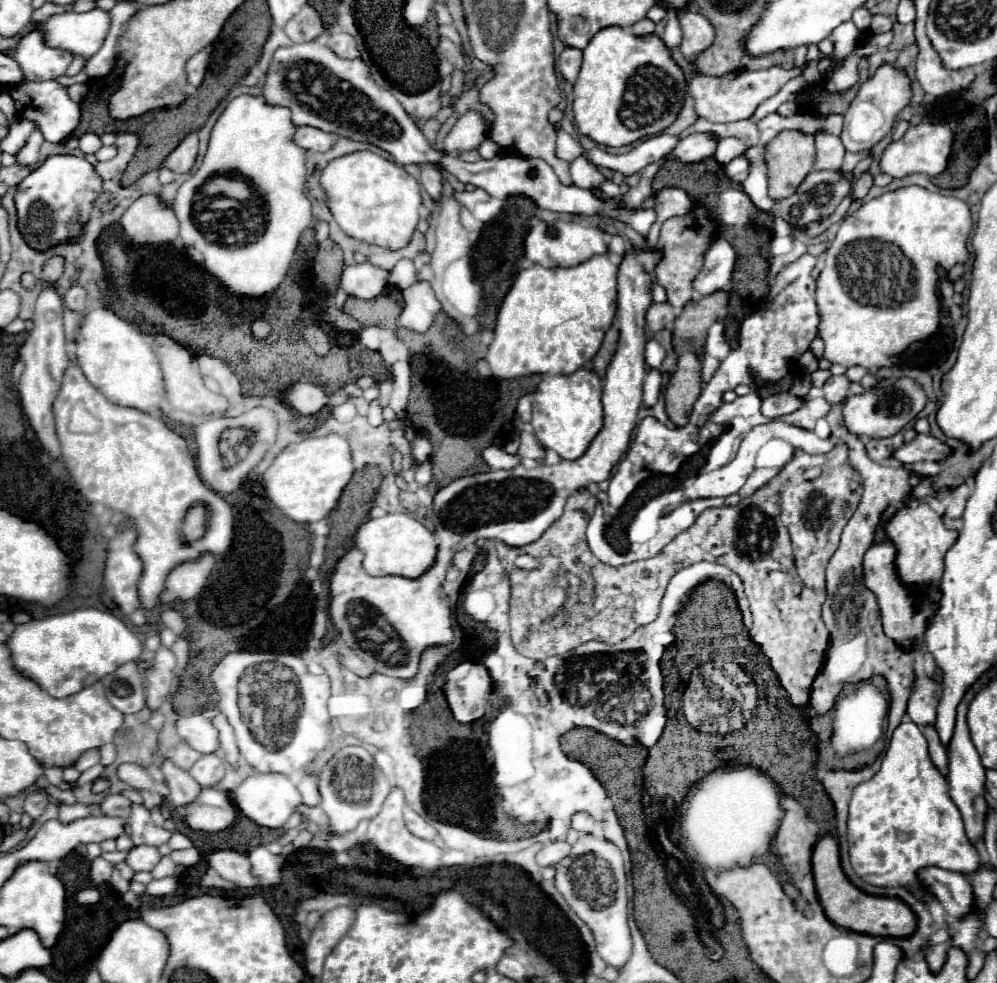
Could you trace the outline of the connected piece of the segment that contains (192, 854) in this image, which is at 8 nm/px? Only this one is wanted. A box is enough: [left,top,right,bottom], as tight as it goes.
[171,847,201,867]

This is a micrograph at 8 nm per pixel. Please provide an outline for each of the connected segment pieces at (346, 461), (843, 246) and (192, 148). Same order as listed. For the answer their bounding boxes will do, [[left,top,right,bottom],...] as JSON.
[[263,433,355,523],[817,187,973,369],[163,133,199,173]]

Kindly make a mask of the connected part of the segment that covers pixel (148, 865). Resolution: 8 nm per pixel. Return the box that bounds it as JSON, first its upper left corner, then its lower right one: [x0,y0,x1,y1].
[127,845,161,871]

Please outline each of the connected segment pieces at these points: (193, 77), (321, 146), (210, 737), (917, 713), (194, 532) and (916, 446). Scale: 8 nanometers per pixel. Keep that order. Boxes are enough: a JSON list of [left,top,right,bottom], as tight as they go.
[[187,51,209,87],[295,127,337,151],[177,713,219,755],[907,679,941,725],[183,505,209,541],[893,435,953,465]]

